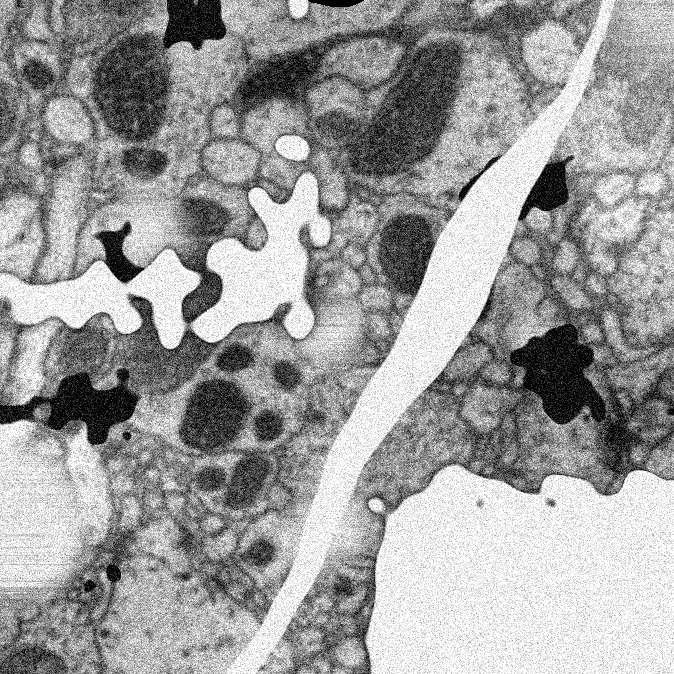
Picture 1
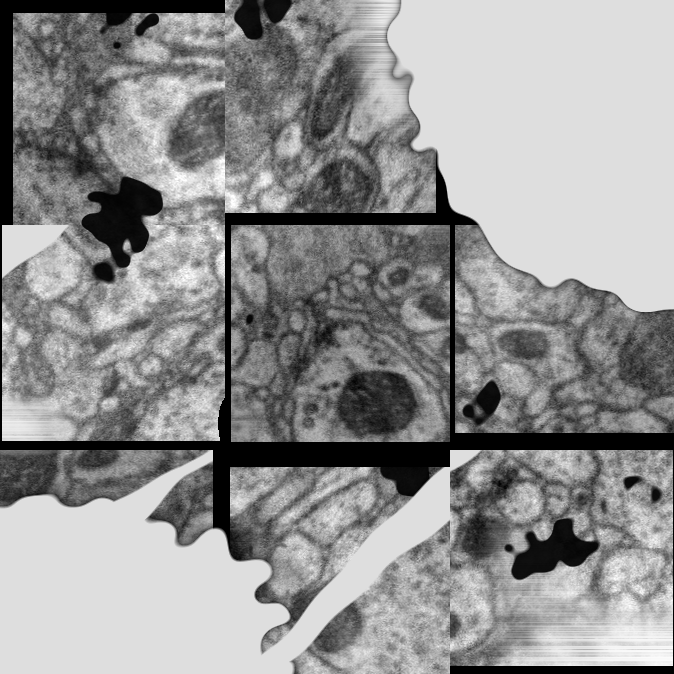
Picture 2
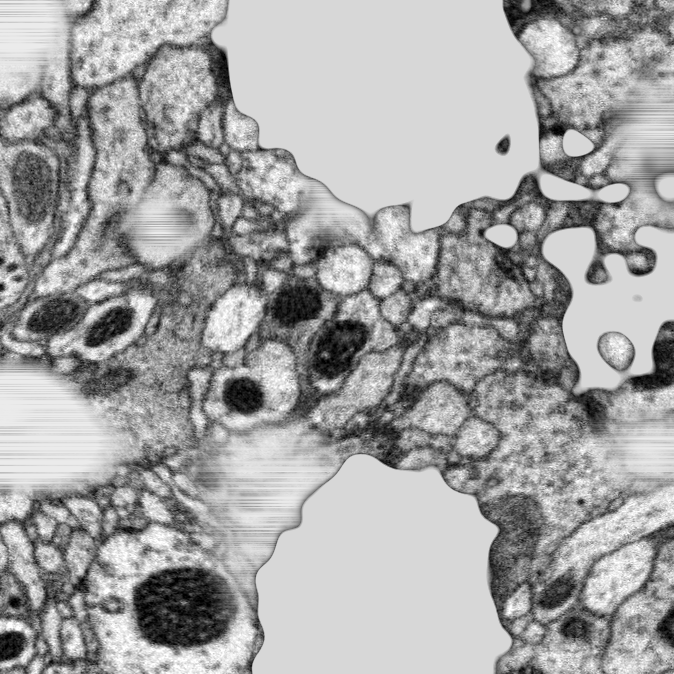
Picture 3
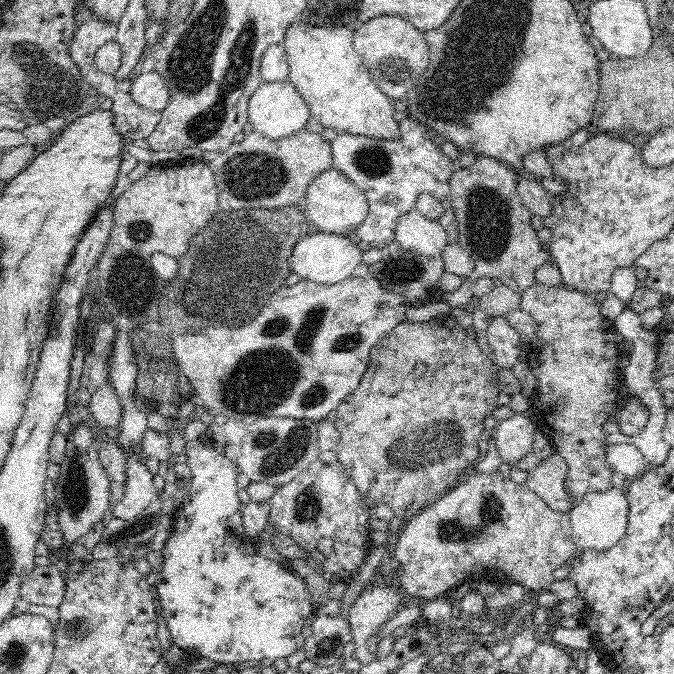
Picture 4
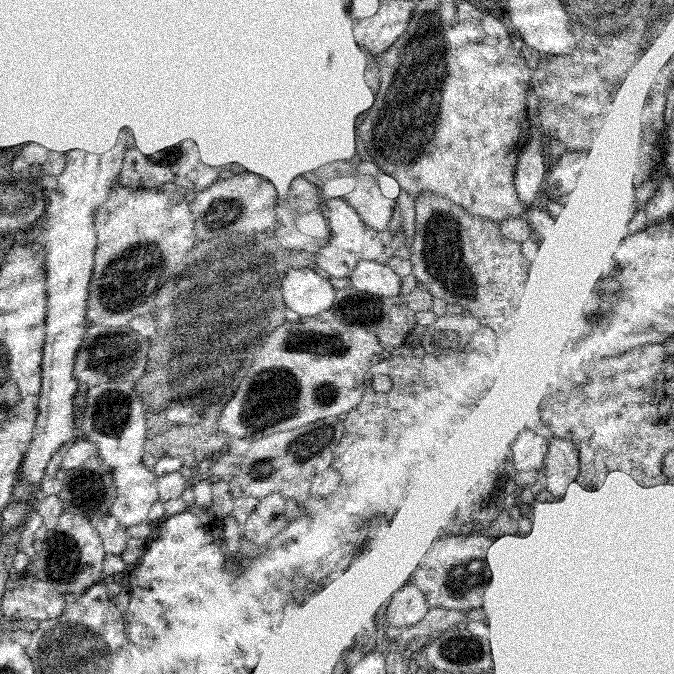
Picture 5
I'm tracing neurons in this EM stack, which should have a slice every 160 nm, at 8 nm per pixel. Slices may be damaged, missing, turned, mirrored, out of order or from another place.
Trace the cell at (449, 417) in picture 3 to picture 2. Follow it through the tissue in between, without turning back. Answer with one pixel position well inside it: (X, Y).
(624, 611)

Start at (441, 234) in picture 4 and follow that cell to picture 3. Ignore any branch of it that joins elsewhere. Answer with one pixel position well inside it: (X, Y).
(344, 269)

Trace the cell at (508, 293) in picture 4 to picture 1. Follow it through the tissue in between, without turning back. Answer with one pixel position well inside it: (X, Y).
(467, 362)

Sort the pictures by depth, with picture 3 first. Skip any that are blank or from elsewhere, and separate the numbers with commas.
3, 2, 5, 1, 4

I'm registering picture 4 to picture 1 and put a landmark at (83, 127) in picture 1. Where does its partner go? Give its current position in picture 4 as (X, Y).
(152, 98)

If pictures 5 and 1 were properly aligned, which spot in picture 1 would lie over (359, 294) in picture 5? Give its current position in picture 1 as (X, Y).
(317, 302)

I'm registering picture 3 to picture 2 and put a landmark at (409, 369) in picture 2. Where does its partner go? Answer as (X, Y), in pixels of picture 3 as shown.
(219, 568)

